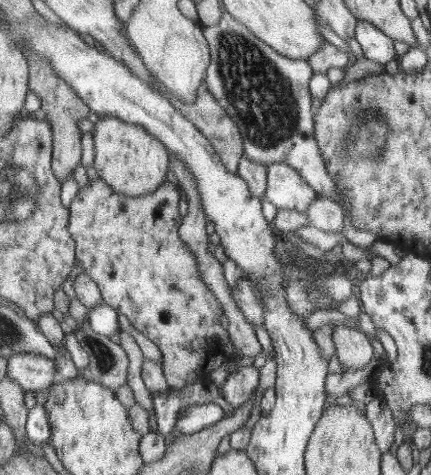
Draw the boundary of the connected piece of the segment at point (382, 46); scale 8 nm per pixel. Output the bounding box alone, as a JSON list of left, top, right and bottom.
[354,20,395,65]

